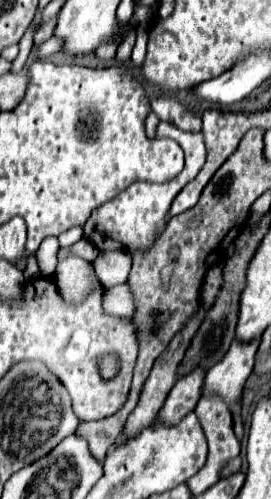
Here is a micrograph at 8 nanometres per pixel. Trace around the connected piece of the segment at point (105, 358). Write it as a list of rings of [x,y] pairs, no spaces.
[[[103,354],[99,360],[101,360],[101,362],[99,362],[99,372],[101,372],[101,376],[103,376],[105,380],[113,378],[113,376],[117,374],[117,368],[119,368],[117,358],[111,356],[111,354]]]

